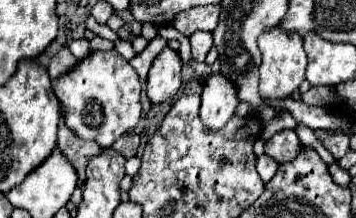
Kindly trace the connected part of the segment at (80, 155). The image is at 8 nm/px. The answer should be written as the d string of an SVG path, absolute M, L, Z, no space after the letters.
M61 109L61 119L59 119L59 143L57 147L67 155L69 163L77 169L79 173L79 187L83 187L83 181L85 181L85 167L87 167L87 161L95 155L101 153L101 147L97 147L97 143L93 141L85 141L77 135L73 135L73 131L69 131L69 127L65 125L65 113Z

